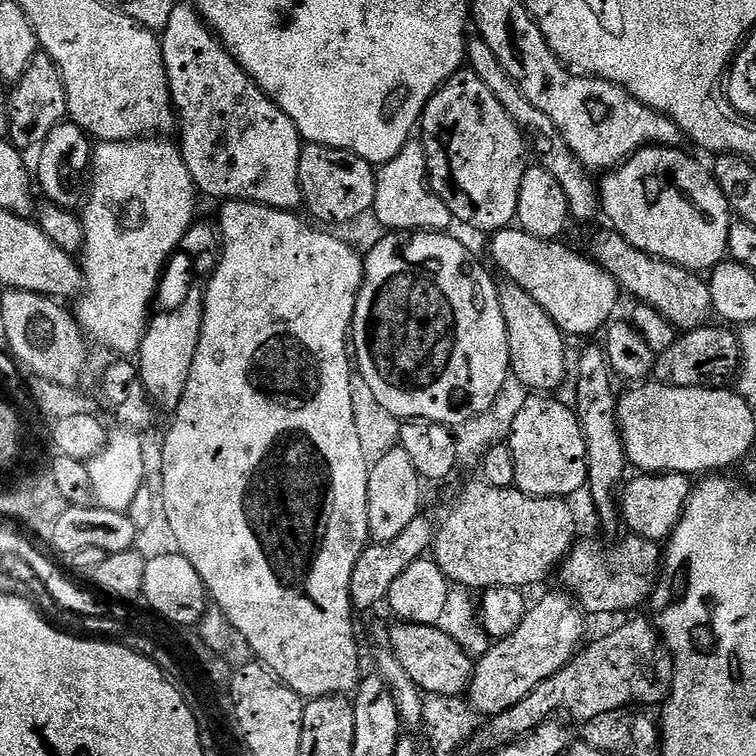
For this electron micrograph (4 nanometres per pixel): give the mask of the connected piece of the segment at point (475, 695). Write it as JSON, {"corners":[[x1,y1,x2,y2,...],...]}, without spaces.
{"corners":[[560,592,542,597,536,605,533,603,522,618,521,625,508,637,497,639,488,652,475,661,470,704,481,717,491,718,513,708,522,702,522,698,526,698,526,694,564,668,576,655,585,639,585,617,576,600]]}

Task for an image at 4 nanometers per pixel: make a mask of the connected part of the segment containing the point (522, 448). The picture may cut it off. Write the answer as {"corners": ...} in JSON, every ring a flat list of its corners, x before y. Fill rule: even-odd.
{"corners":[[548,394,527,397,514,420,507,446,514,458,514,487,527,496,567,498,588,483,586,442,575,411]]}

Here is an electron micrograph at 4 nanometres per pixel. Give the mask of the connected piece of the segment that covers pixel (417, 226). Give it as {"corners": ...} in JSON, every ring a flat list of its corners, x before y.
{"corners":[[419,139,409,140,401,152,388,164,379,165,376,173,376,193,372,212,384,230,398,232,448,232,454,217,432,191,428,182,428,163,423,143]]}

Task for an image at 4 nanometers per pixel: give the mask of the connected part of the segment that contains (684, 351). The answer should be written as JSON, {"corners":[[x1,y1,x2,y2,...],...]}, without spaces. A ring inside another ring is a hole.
{"corners":[[703,326,677,335,673,344,657,355,654,376,659,383,666,386,686,386,687,388,722,388,729,383,727,380,735,381,737,379,740,371,739,335,728,326,710,327]]}

